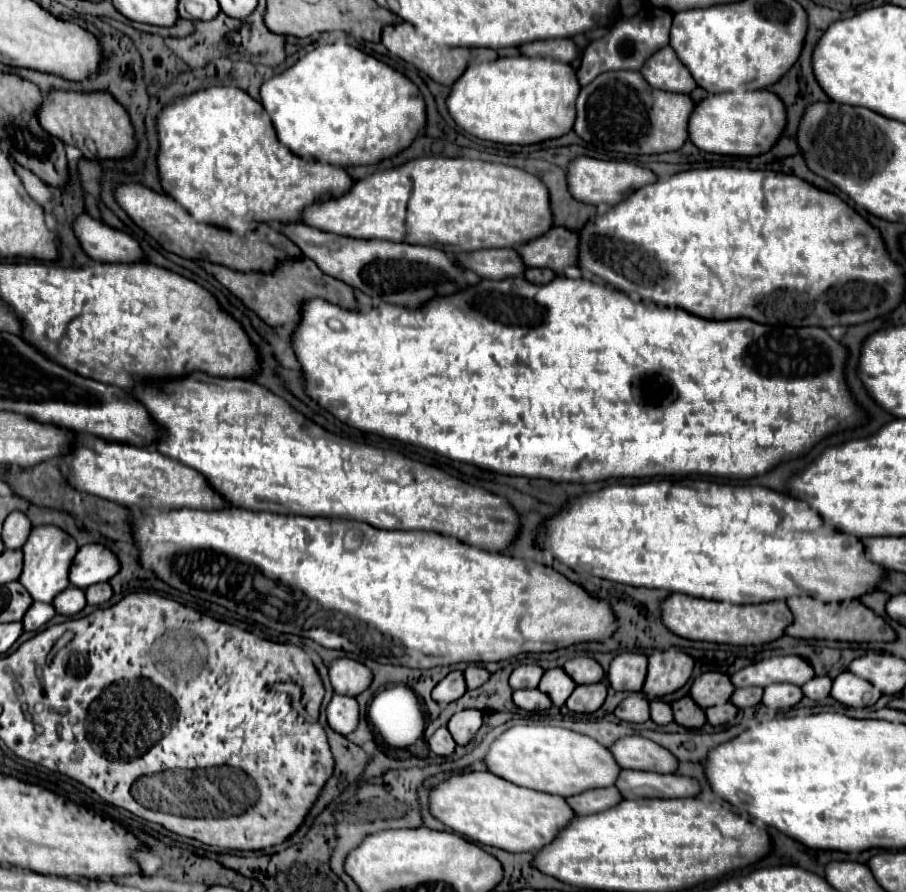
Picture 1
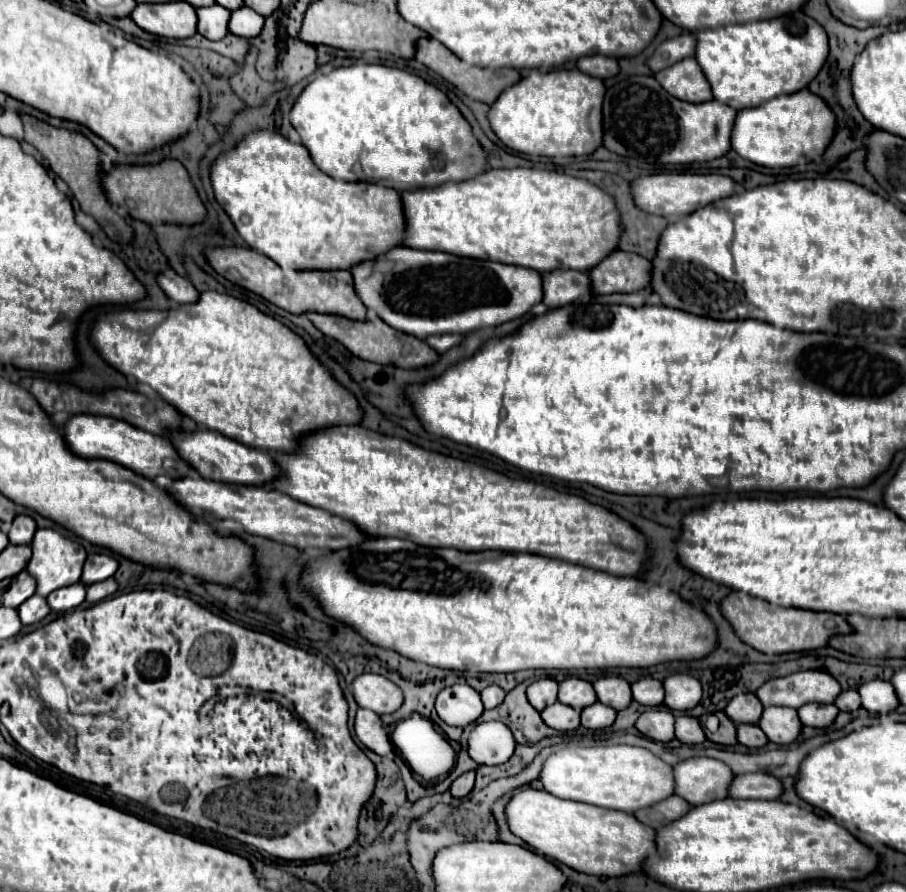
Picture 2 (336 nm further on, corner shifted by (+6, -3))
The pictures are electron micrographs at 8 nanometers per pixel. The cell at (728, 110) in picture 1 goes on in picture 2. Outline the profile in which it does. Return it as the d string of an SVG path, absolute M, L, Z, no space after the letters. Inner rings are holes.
M801 90L791 96L777 96L761 106L741 110L733 126L731 144L739 156L759 166L791 168L823 156L835 136L835 130L837 120L825 100L809 90Z

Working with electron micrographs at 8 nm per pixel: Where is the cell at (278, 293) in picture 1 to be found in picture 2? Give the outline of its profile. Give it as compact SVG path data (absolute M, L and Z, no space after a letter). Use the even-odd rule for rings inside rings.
M313 312L313 314L307 314L307 318L323 334L339 340L351 354L355 354L355 356L359 356L363 360L377 362L377 364L391 364L391 366L405 368L405 370L423 368L423 366L439 362L439 354L433 348L429 348L423 340L419 340L415 336L409 336L405 332L397 332L395 328L387 326L385 322L381 322L381 318L377 318L377 316L371 318L371 320L367 320L367 322L357 322L357 320L349 320L349 318L343 318L343 316Z

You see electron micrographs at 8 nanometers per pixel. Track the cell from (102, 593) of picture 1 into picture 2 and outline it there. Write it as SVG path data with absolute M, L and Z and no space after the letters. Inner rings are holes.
M107 578L105 582L95 582L87 588L87 602L95 604L95 602L101 602L109 596L113 596L117 590L117 582L113 578Z

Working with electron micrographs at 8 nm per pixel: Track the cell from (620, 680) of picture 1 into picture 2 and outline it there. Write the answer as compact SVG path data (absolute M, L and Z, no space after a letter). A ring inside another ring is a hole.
M641 678L639 682L635 682L631 686L633 690L633 698L643 704L643 706L661 706L663 704L663 698L665 698L665 690L663 690L663 684L659 680L653 680L653 678Z

